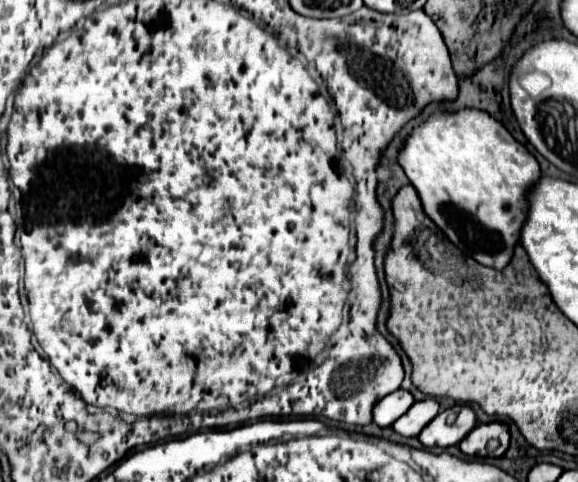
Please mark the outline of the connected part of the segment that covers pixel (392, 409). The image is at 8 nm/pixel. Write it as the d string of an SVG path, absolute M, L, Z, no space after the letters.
M393 391L391 395L383 397L375 409L373 409L373 421L379 425L379 427L389 427L393 425L411 405L415 403L413 395L409 391Z

